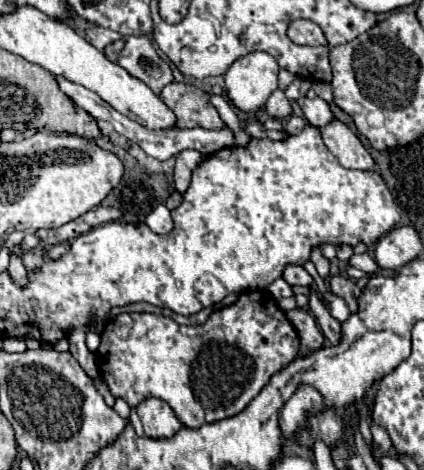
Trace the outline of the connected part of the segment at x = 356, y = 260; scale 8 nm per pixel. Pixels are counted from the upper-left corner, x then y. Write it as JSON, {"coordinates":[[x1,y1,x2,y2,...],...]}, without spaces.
{"coordinates":[[367,253,353,254,348,263,366,273,374,274,378,270,378,266,374,259]]}

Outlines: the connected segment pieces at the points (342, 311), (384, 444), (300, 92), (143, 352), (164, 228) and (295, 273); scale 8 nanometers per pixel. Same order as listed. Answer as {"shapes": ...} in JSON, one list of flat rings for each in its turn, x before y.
{"shapes":[[[322,288,322,298,328,302,328,306,330,306,330,312,332,312,332,316,334,316,336,320,344,322,344,320,350,316,350,310,348,310,346,302,344,302,340,296,332,294,328,288]],[[370,425,373,440,385,451,392,447,392,442,388,436,388,432,381,426]],[[296,77,296,79,284,91,286,97,288,98,292,105,293,114,298,116,304,115,301,108,297,104,297,100,301,97,304,97,307,91,311,88,311,86,312,83,310,79]],[[250,290,238,294,234,304,214,310,204,326,182,326,162,314,118,314,104,324,96,362,116,398,124,398,130,406,138,406,150,396,162,398,172,406,184,426,200,428,242,412,268,384,270,376,296,358,298,350,298,332,280,310,274,296,268,290]],[[160,204,158,208,154,208,144,222,146,222,148,228,150,228,152,232,156,232,156,234,168,234,168,232,174,228,170,210,168,210,164,204]],[[290,264,290,266,286,266,284,268,284,274,282,274,282,278,290,284,290,286,310,286,312,284,312,276,302,268,302,266,294,266,294,264]]]}

